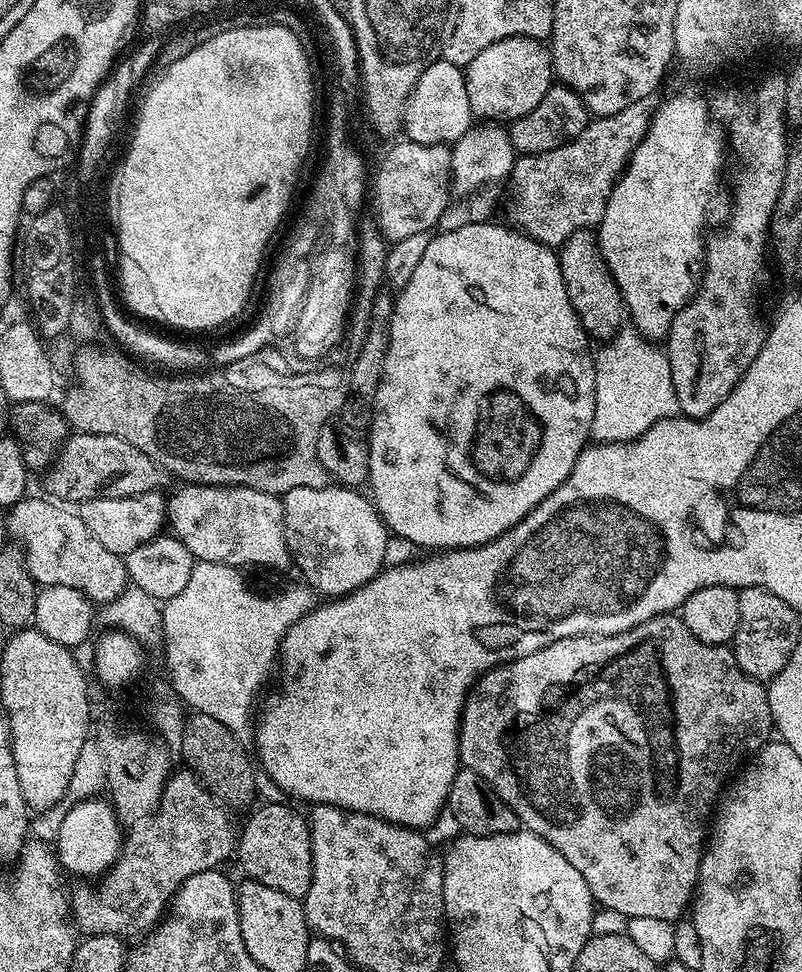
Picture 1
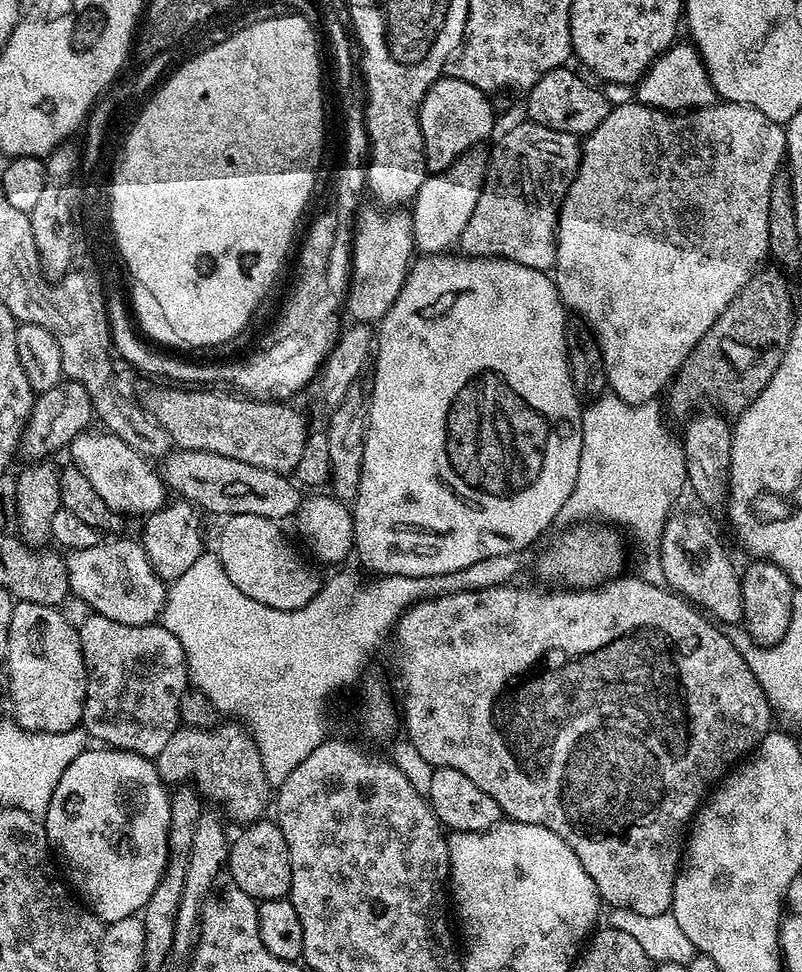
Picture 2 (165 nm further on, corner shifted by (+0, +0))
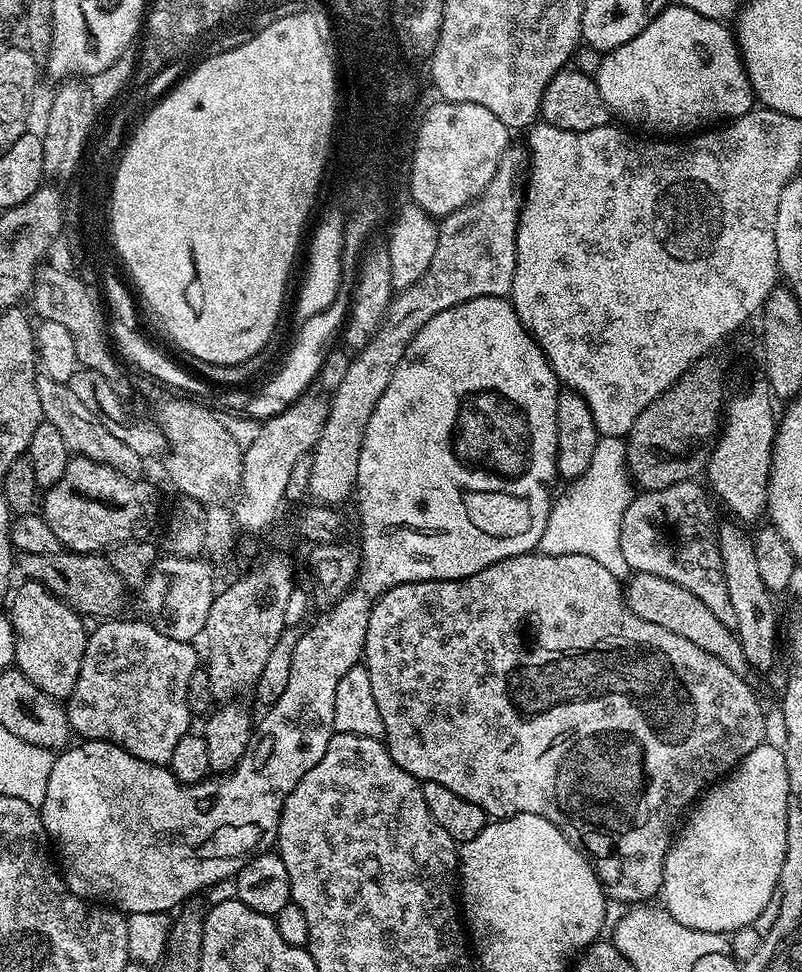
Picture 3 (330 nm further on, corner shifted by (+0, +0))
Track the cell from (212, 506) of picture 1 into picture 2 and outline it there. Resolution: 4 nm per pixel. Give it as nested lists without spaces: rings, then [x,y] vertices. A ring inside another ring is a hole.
[[[107,430],[96,431],[81,432],[80,435],[74,437],[70,445],[70,453],[72,452],[71,463],[82,470],[86,482],[90,482],[92,489],[102,497],[102,502],[106,502],[106,506],[111,512],[117,514],[129,512],[130,515],[137,516],[137,518],[149,516],[151,512],[162,509],[169,499],[170,493],[164,487],[164,477],[155,467],[151,468],[148,465],[151,464],[149,457],[138,454],[130,446],[126,446],[126,442],[122,442],[122,438],[112,435]]]

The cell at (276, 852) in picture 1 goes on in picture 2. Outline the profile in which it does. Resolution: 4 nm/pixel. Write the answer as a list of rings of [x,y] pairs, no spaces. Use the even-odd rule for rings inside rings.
[[[261,818],[254,824],[239,829],[240,837],[231,841],[228,849],[227,875],[232,875],[231,883],[238,890],[246,893],[251,900],[283,900],[291,893],[290,854],[286,850],[286,838],[282,838],[282,830],[276,825],[275,819]]]

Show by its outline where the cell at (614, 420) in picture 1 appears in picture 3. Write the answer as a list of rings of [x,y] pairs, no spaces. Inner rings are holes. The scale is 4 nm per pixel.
[[[601,436],[598,446],[594,446],[594,458],[590,458],[590,466],[578,477],[571,481],[564,493],[559,493],[558,499],[552,505],[552,513],[548,515],[546,530],[542,530],[542,538],[538,549],[539,555],[557,556],[558,554],[586,554],[586,558],[594,558],[610,570],[610,574],[621,578],[629,575],[630,569],[626,558],[622,558],[620,549],[620,531],[622,518],[634,499],[633,481],[628,470],[628,445],[618,436]]]

